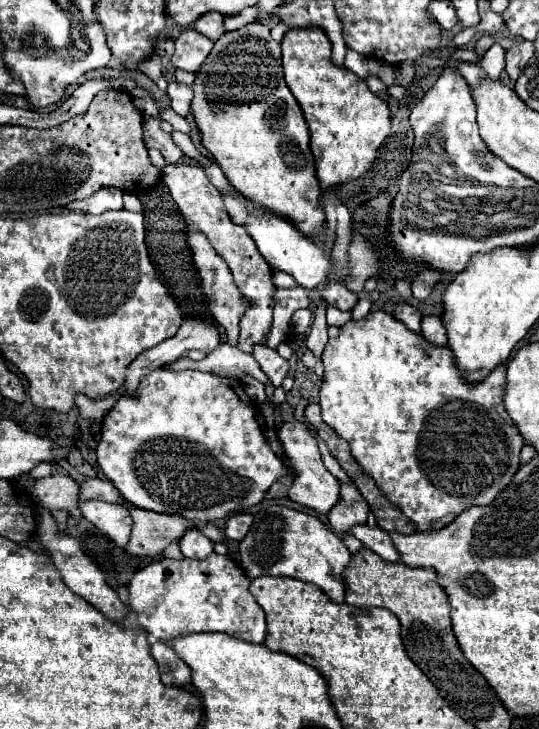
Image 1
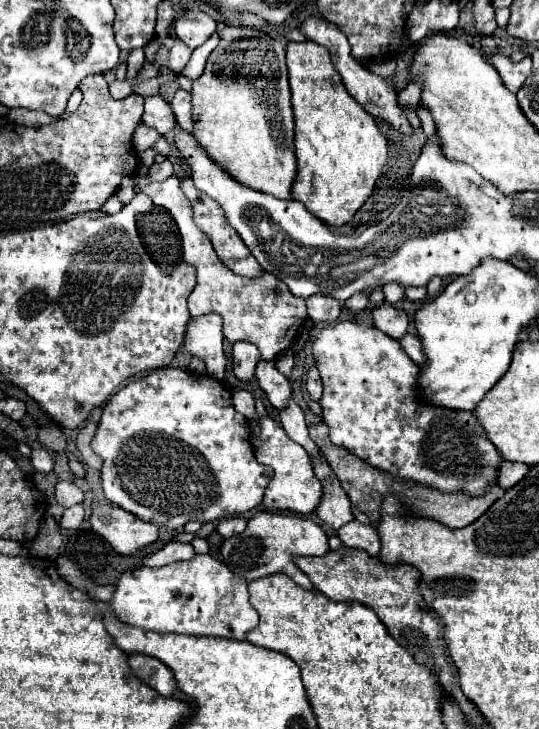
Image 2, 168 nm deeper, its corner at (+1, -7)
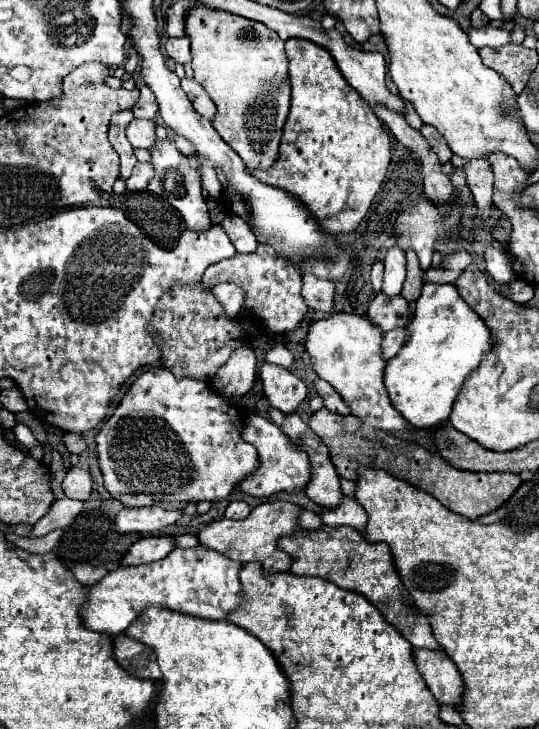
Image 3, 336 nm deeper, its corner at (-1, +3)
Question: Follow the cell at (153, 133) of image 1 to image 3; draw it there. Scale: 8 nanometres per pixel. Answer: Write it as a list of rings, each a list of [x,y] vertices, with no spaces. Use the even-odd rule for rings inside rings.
[[[137,162],[131,176],[125,180],[125,186],[129,192],[139,192],[139,190],[145,190],[149,180],[153,178],[153,166],[149,162]]]

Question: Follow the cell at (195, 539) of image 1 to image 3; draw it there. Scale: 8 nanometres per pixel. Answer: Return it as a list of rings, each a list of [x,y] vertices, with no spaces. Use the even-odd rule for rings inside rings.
[[[153,536],[137,540],[121,558],[121,566],[141,566],[165,558],[175,548],[171,536]]]

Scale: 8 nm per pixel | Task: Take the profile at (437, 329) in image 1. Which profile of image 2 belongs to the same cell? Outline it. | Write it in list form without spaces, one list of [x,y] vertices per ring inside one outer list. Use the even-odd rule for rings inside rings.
[[[405,334],[401,340],[401,346],[403,346],[403,350],[409,354],[409,358],[413,360],[413,362],[417,362],[417,364],[421,364],[421,362],[425,362],[425,354],[423,354],[423,344],[419,342],[419,338],[417,338],[417,334]]]

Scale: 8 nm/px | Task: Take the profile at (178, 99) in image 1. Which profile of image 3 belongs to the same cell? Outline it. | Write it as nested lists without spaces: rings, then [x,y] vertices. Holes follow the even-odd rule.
[[[183,78],[183,80],[181,80],[181,86],[183,86],[185,94],[189,96],[189,100],[191,100],[193,108],[195,108],[203,118],[213,120],[213,116],[215,116],[217,108],[215,108],[215,104],[213,104],[213,100],[209,98],[209,94],[201,88],[201,84],[197,84],[195,80]]]

